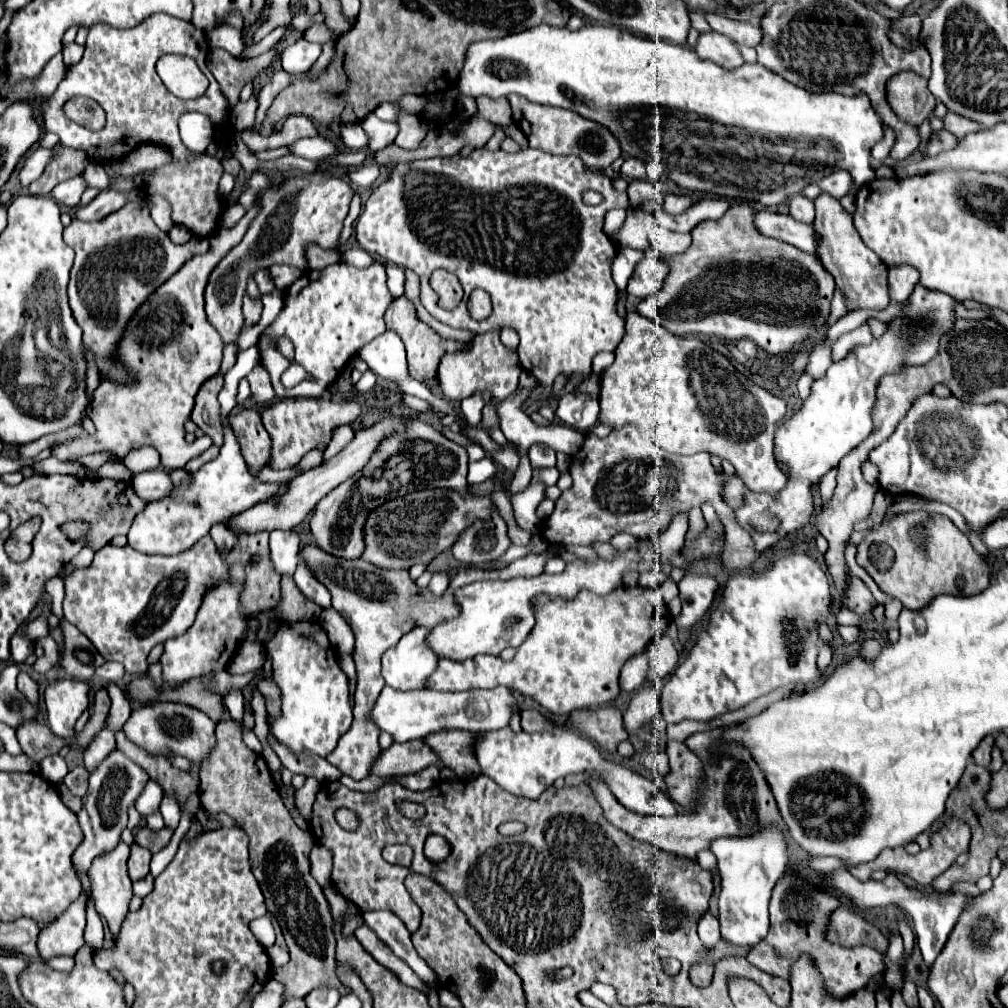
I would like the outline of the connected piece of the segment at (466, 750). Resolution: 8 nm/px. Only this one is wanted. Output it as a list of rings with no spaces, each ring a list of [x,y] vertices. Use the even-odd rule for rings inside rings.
[[[439,730],[423,738],[435,754],[439,754],[443,766],[451,768],[461,780],[463,778],[477,778],[479,764],[471,752],[471,744],[475,740],[473,732],[467,730]]]

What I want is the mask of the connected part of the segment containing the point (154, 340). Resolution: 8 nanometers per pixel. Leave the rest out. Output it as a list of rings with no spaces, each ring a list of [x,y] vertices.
[[[253,206],[233,228],[219,228],[217,232],[213,232],[209,236],[209,252],[191,258],[189,262],[185,262],[181,266],[181,270],[177,274],[173,274],[139,310],[139,314],[129,322],[125,336],[119,344],[117,356],[119,362],[123,362],[123,366],[127,366],[127,370],[131,370],[131,374],[137,378],[137,382],[133,386],[115,386],[109,380],[101,380],[99,388],[95,390],[95,398],[93,402],[87,406],[87,414],[95,424],[95,432],[93,434],[83,434],[77,436],[73,440],[65,440],[61,444],[53,444],[51,446],[51,454],[59,460],[67,460],[71,456],[85,456],[85,454],[93,454],[93,452],[101,452],[101,450],[113,450],[117,454],[117,462],[123,462],[123,458],[127,456],[129,450],[133,448],[141,448],[141,446],[155,446],[161,454],[161,466],[165,470],[177,470],[183,468],[191,458],[195,458],[197,454],[201,454],[207,450],[212,444],[209,436],[203,435],[197,438],[193,443],[185,442],[185,428],[183,424],[189,420],[191,410],[193,410],[193,398],[197,394],[197,390],[201,388],[201,384],[215,376],[219,372],[221,366],[221,358],[223,358],[223,342],[217,334],[217,330],[207,322],[205,310],[203,310],[203,290],[207,284],[207,278],[211,274],[211,270],[215,268],[215,264],[219,264],[219,260],[233,248],[237,246],[239,240],[243,240],[249,222],[259,214],[261,206]]]

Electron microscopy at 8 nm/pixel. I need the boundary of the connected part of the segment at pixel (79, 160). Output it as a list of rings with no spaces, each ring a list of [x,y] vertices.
[[[57,144],[53,148],[53,152],[55,152],[55,160],[45,168],[41,178],[29,186],[29,192],[35,196],[49,194],[59,182],[79,176],[85,170],[85,166],[89,164],[83,150],[73,150],[73,148],[65,148],[65,146]]]

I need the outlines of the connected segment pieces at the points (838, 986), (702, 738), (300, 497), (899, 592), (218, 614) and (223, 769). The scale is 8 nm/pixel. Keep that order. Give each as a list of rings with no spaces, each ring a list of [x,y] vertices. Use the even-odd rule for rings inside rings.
[[[787,866],[783,878],[775,884],[773,896],[771,896],[771,928],[767,938],[757,944],[749,954],[747,960],[771,976],[789,980],[791,978],[791,966],[801,958],[803,954],[811,956],[815,962],[815,968],[819,970],[823,978],[823,986],[829,996],[835,1000],[843,1000],[859,990],[865,990],[869,980],[883,970],[883,956],[881,952],[869,948],[869,946],[857,946],[857,948],[843,948],[837,944],[831,944],[823,938],[827,932],[827,920],[829,916],[841,906],[839,896],[835,890],[827,890],[827,886],[819,886],[819,880],[807,880],[805,876],[797,874],[793,866]]]
[[[715,728],[711,732],[697,732],[691,738],[687,738],[687,746],[703,760],[705,764],[705,774],[707,774],[707,782],[705,788],[701,792],[699,798],[699,806],[697,812],[693,812],[693,816],[674,816],[670,818],[659,816],[642,816],[635,812],[629,812],[627,808],[623,808],[613,794],[609,792],[609,788],[605,786],[605,782],[595,780],[587,774],[571,774],[565,777],[565,783],[569,786],[577,786],[577,784],[587,784],[591,786],[591,792],[595,794],[599,806],[603,808],[605,818],[617,826],[619,830],[627,832],[629,836],[633,836],[635,840],[645,840],[665,852],[673,852],[673,854],[681,854],[685,858],[695,858],[695,854],[699,850],[707,850],[707,846],[711,846],[711,838],[721,838],[721,836],[747,836],[747,834],[759,834],[759,830],[763,830],[763,826],[779,826],[783,830],[783,836],[787,838],[789,844],[789,860],[791,862],[799,862],[799,860],[811,860],[811,856],[803,850],[799,850],[793,844],[793,838],[789,834],[789,830],[783,826],[781,814],[777,810],[775,798],[771,794],[771,790],[767,788],[767,782],[763,778],[763,772],[759,770],[759,766],[753,762],[753,758],[747,754],[747,750],[743,748],[731,748],[731,752],[727,752],[727,756],[721,760],[719,766],[709,762],[711,756],[711,748],[715,748],[719,742],[717,738],[721,736],[723,728]]]
[[[385,416],[385,418],[383,418],[381,422],[377,422],[375,426],[357,432],[355,438],[347,444],[347,448],[345,448],[343,452],[339,452],[331,462],[327,462],[327,464],[323,464],[323,466],[317,466],[317,468],[311,468],[311,470],[303,472],[299,478],[291,480],[291,482],[289,482],[289,492],[287,492],[285,496],[281,496],[277,502],[271,502],[271,500],[269,500],[269,502],[261,502],[261,504],[251,506],[251,508],[245,510],[245,512],[233,516],[233,518],[229,520],[229,528],[231,528],[235,534],[239,534],[239,532],[257,532],[257,530],[269,530],[269,532],[271,532],[271,530],[275,530],[275,528],[291,530],[291,528],[299,526],[299,524],[305,520],[305,516],[315,508],[315,504],[317,504],[329,490],[333,490],[337,484],[345,482],[349,476],[353,476],[353,474],[359,472],[359,470],[367,464],[367,460],[371,458],[371,454],[375,452],[375,446],[379,446],[379,442],[381,442],[385,436],[389,436],[389,434],[401,430],[401,428],[403,428],[403,422],[405,422],[403,418]]]
[[[905,512],[893,516],[883,526],[873,528],[871,534],[861,540],[857,564],[869,572],[869,576],[885,594],[901,600],[901,604],[909,610],[925,608],[939,594],[973,596],[989,586],[989,570],[985,560],[973,550],[969,538],[947,516],[941,514]],[[909,524],[923,524],[923,528],[927,528],[927,540],[923,544],[913,542],[909,536]],[[881,544],[887,544],[895,554],[891,568],[885,572],[877,570],[869,558],[869,548]]]
[[[241,566],[229,568],[233,584],[215,586],[207,592],[203,598],[203,604],[197,612],[197,618],[193,626],[179,638],[171,638],[163,644],[161,654],[161,668],[163,668],[163,680],[167,686],[177,688],[183,682],[203,676],[207,672],[225,670],[229,666],[229,660],[233,658],[239,644],[245,640],[247,632],[247,618],[241,614],[241,602],[239,602],[239,590],[243,588],[243,570]]]
[[[231,720],[219,722],[215,736],[217,744],[201,766],[201,806],[211,814],[225,812],[249,836],[251,870],[261,886],[267,910],[277,916],[291,954],[289,964],[273,970],[273,978],[285,984],[291,998],[307,996],[315,988],[335,988],[341,996],[351,994],[351,988],[335,974],[335,934],[329,904],[309,872],[313,838],[293,822],[263,756],[243,744],[243,728]]]

